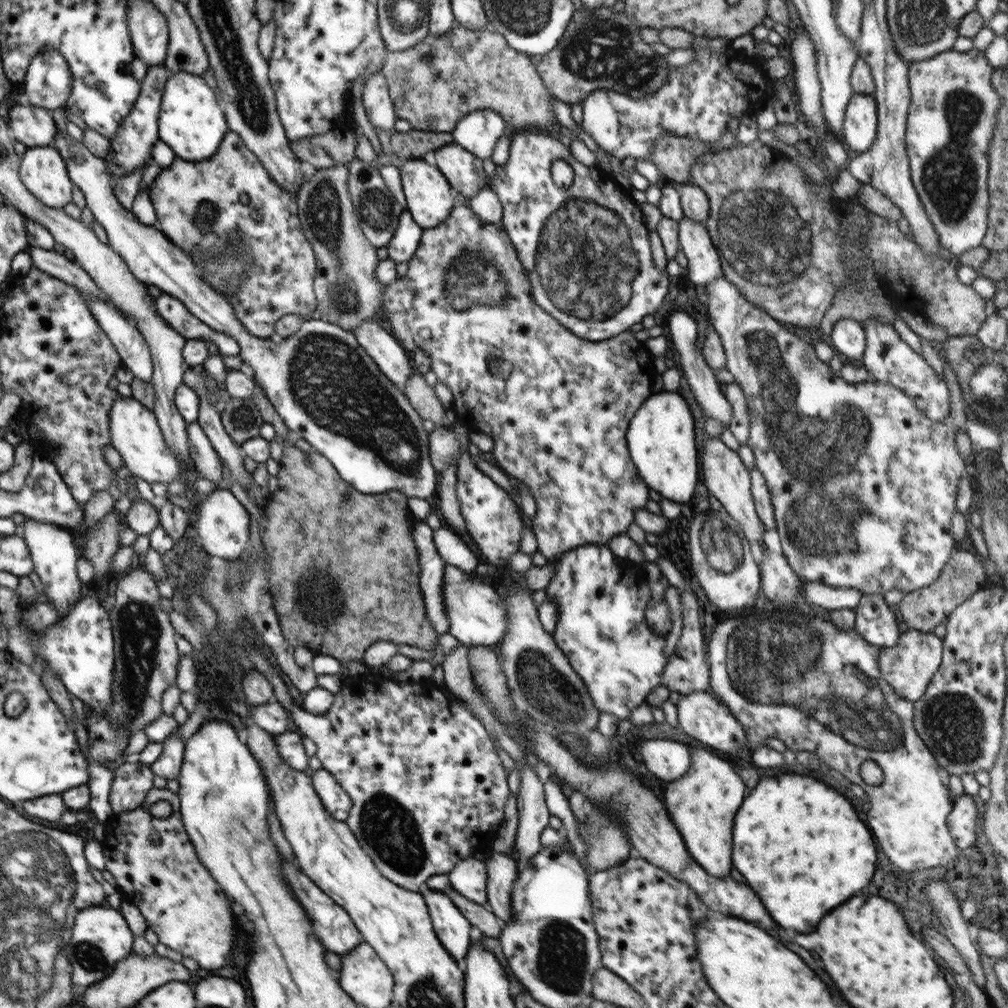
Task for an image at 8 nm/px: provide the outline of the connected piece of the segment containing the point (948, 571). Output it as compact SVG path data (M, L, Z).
M955 550L946 566L940 571L940 576L924 588L905 593L900 603L902 620L910 629L922 632L932 632L940 623L946 622L948 615L965 600L968 600L977 590L986 584L986 573L983 563L967 551Z

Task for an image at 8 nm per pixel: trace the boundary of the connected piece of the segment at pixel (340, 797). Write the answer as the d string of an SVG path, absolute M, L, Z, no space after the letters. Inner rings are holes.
M321 769L315 771L311 778L316 794L322 800L326 811L332 815L332 819L340 822L348 819L352 809L352 799L334 779L334 776L325 769Z

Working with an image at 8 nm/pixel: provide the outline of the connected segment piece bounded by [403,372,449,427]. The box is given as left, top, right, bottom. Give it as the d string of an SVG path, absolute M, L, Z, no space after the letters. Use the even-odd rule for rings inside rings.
M423 375L409 376L403 392L410 400L412 408L423 419L432 420L436 427L449 427L446 423L446 409L440 404L436 397L435 390L426 383Z

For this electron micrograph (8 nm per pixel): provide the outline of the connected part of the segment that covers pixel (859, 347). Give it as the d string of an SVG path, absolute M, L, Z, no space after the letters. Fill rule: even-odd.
M840 319L834 324L832 334L833 349L840 356L860 360L866 349L866 338L863 324L854 319Z

